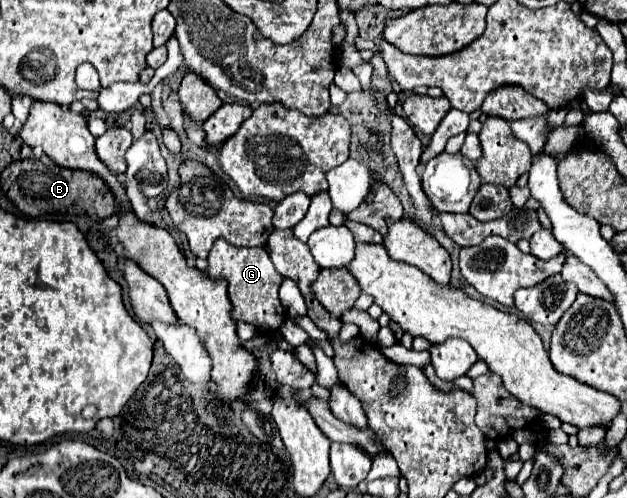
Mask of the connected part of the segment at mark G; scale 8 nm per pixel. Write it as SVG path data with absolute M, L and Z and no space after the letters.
M216 239L208 255L208 275L224 277L228 281L228 297L234 305L234 321L244 321L254 325L262 333L274 333L286 317L286 311L278 299L278 289L282 283L280 273L276 273L268 253L262 247L232 247L224 239Z

